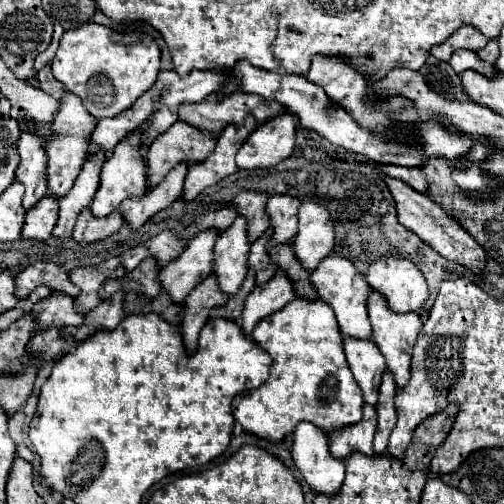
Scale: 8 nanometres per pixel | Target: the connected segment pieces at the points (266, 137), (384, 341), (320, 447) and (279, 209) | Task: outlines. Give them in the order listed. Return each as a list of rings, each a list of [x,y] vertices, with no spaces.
[[[286,113],[258,127],[236,155],[238,169],[270,169],[288,159],[294,149],[294,123],[298,123],[298,117]]]
[[[372,291],[366,299],[366,307],[368,307],[368,319],[372,323],[372,341],[376,343],[376,347],[380,349],[380,353],[386,359],[388,371],[394,375],[396,387],[402,389],[408,379],[410,379],[410,355],[412,355],[412,347],[416,343],[418,331],[422,329],[422,321],[418,313],[402,313],[402,315],[394,315],[394,311],[390,311],[386,307],[386,301],[382,299],[382,295],[378,295],[376,291]]]
[[[300,423],[292,439],[296,471],[314,493],[334,497],[344,481],[344,463],[330,455],[328,435],[312,423]]]
[[[274,195],[266,203],[266,215],[270,217],[272,237],[270,247],[278,243],[290,243],[298,231],[298,207],[300,199],[288,195]]]

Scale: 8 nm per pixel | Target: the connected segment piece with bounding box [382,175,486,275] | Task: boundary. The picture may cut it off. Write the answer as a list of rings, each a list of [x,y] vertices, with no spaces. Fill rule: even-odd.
[[[382,175],[382,179],[386,181],[386,185],[388,185],[390,193],[392,193],[392,199],[396,203],[396,217],[398,217],[398,221],[406,229],[410,229],[412,233],[416,233],[424,243],[428,243],[432,249],[436,249],[448,261],[454,261],[454,263],[466,267],[474,275],[482,275],[482,269],[486,267],[486,253],[474,241],[474,237],[456,219],[448,217],[448,213],[442,211],[440,205],[436,205],[430,197],[414,191],[402,179],[394,179],[394,177],[388,177],[388,175]]]

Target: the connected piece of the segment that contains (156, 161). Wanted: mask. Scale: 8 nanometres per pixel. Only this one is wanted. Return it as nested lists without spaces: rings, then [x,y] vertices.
[[[176,121],[166,133],[162,133],[150,147],[148,147],[148,155],[146,155],[146,183],[148,183],[148,189],[150,187],[156,187],[162,183],[162,179],[166,177],[166,173],[170,169],[174,169],[178,163],[186,163],[188,167],[196,165],[196,163],[202,163],[210,151],[214,151],[214,141],[216,141],[216,135],[210,133],[210,131],[200,131],[184,121]]]

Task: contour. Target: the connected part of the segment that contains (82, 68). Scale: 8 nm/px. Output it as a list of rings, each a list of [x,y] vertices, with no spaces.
[[[92,21],[86,23],[86,27],[66,31],[62,35],[60,47],[52,61],[54,79],[58,79],[66,87],[66,91],[78,95],[82,99],[86,111],[90,111],[90,115],[96,119],[116,117],[118,113],[126,111],[126,107],[132,107],[134,101],[154,85],[154,79],[158,77],[158,73],[160,73],[160,49],[152,37],[142,35],[142,33],[112,31],[112,29],[96,25]]]

